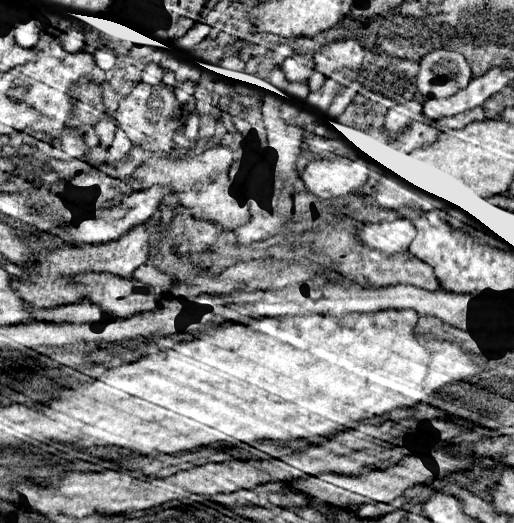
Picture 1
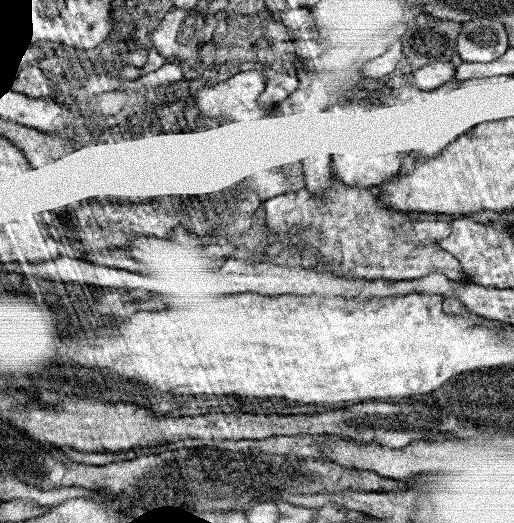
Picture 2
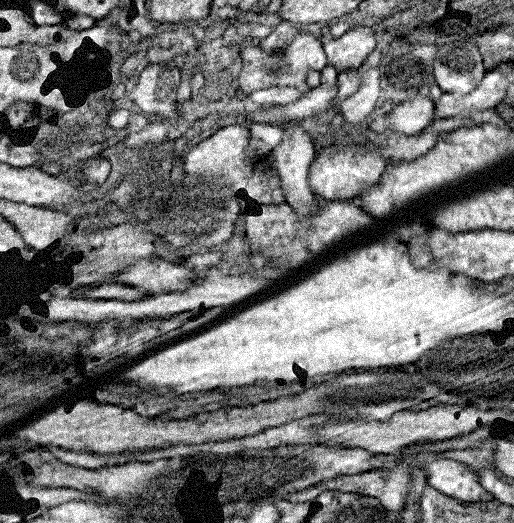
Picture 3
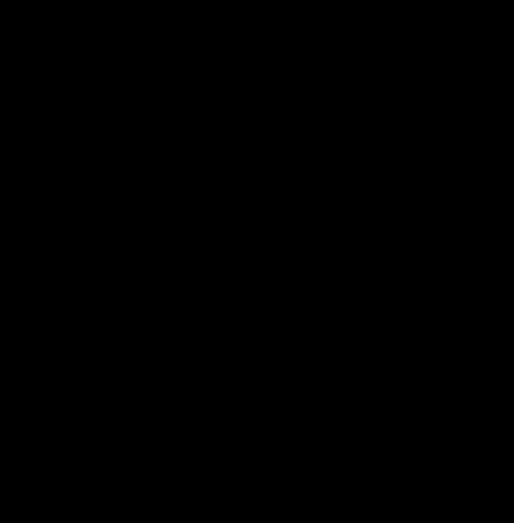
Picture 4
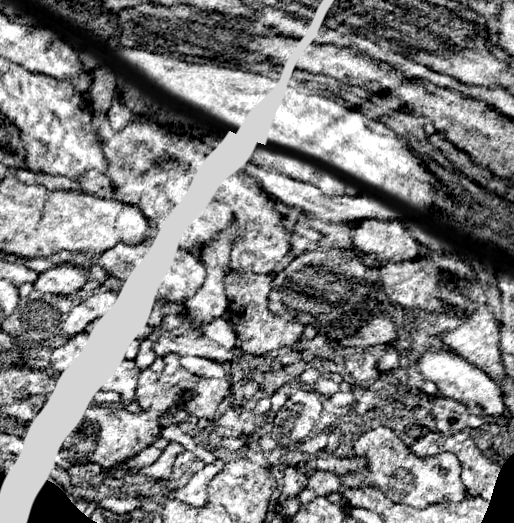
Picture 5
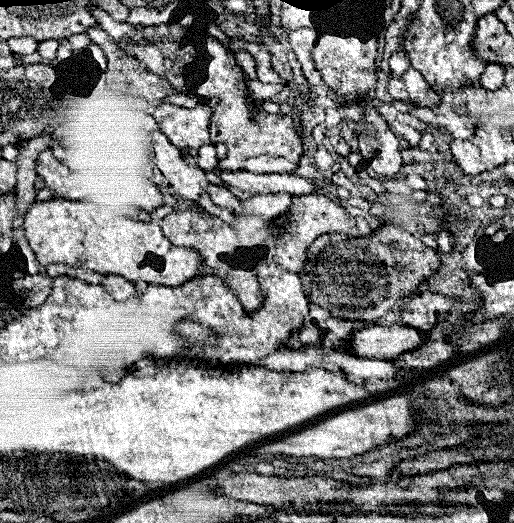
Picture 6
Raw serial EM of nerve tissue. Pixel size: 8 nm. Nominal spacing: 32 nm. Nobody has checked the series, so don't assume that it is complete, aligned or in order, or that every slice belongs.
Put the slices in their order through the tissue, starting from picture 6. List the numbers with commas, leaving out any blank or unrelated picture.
6, 5, 3, 2, 1

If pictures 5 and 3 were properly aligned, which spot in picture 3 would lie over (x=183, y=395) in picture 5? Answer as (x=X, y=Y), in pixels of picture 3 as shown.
(x=278, y=60)

